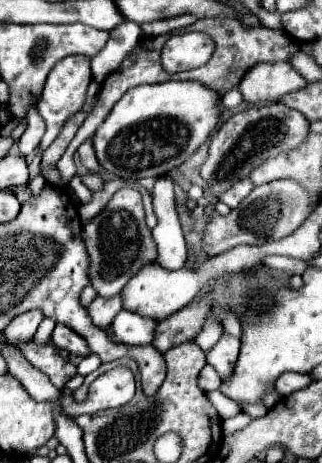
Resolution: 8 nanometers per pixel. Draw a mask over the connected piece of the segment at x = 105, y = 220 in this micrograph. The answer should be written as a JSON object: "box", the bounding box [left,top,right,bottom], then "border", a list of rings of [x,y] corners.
{"box":[81,188,157,298],"border":[[[121,188],[97,214],[93,220],[83,224],[81,230],[87,254],[91,258],[89,264],[89,280],[91,286],[95,288],[97,296],[111,298],[117,296],[127,280],[143,266],[149,262],[155,262],[157,248],[151,236],[151,230],[145,226],[145,212],[141,204],[141,194],[133,188]]]}

